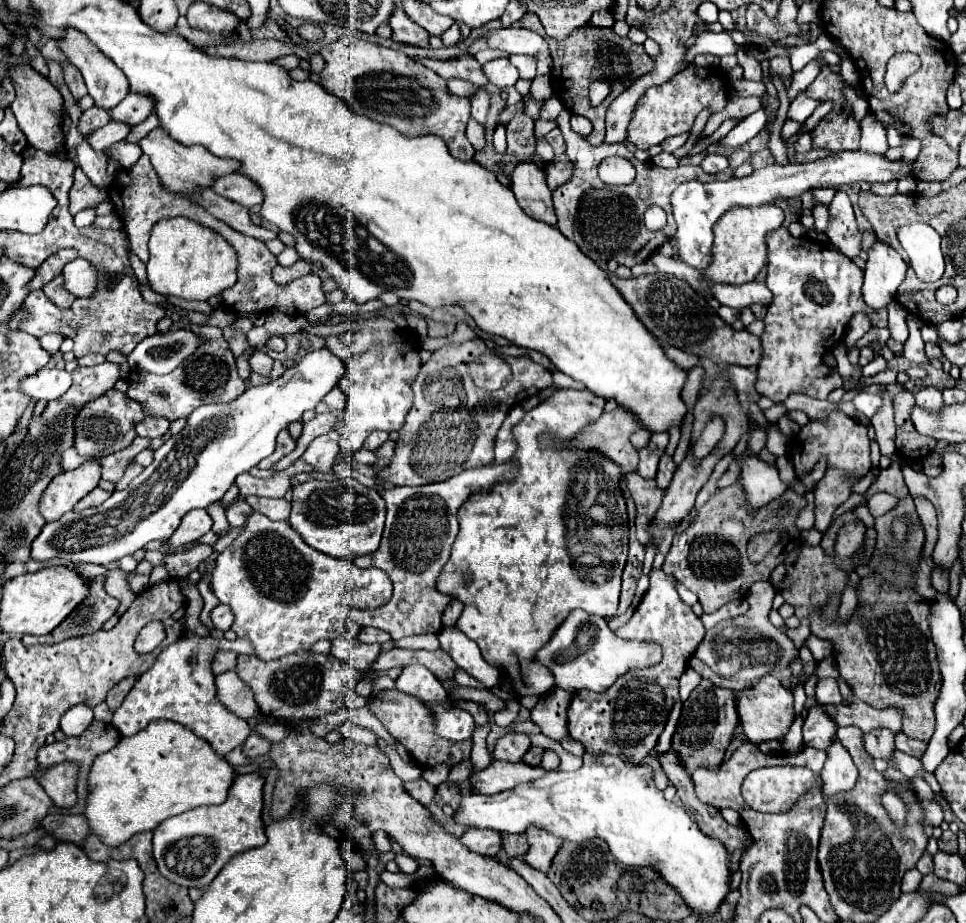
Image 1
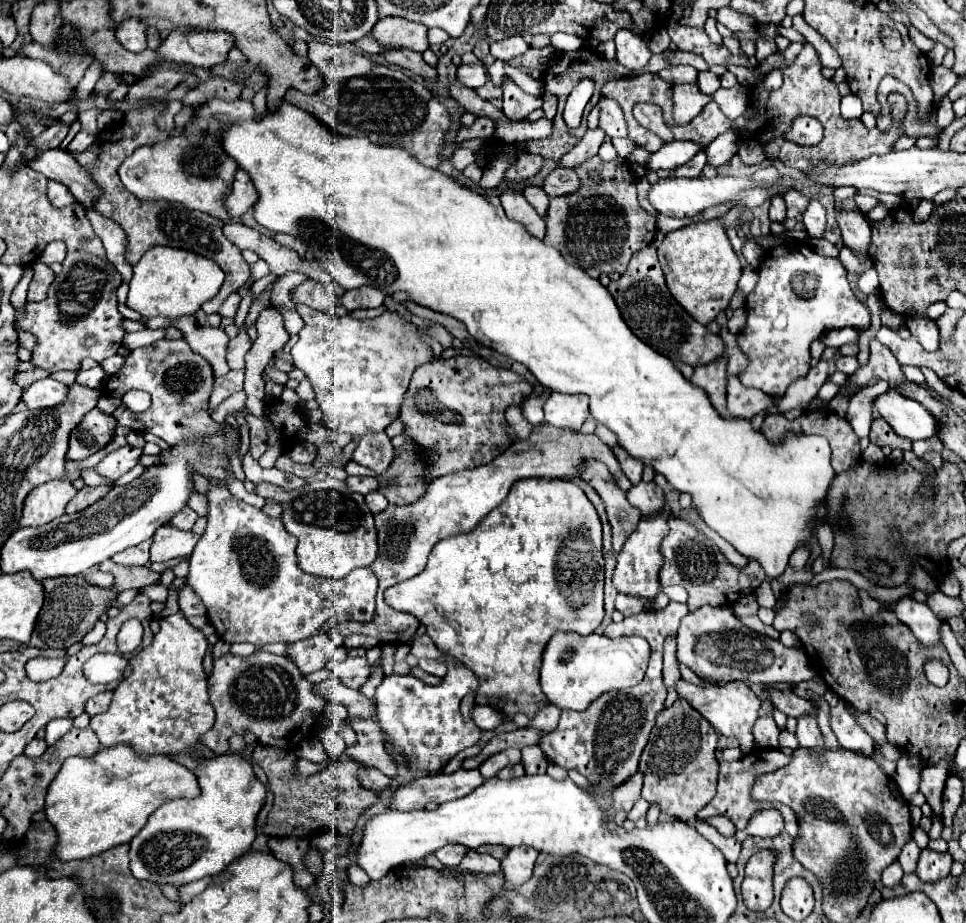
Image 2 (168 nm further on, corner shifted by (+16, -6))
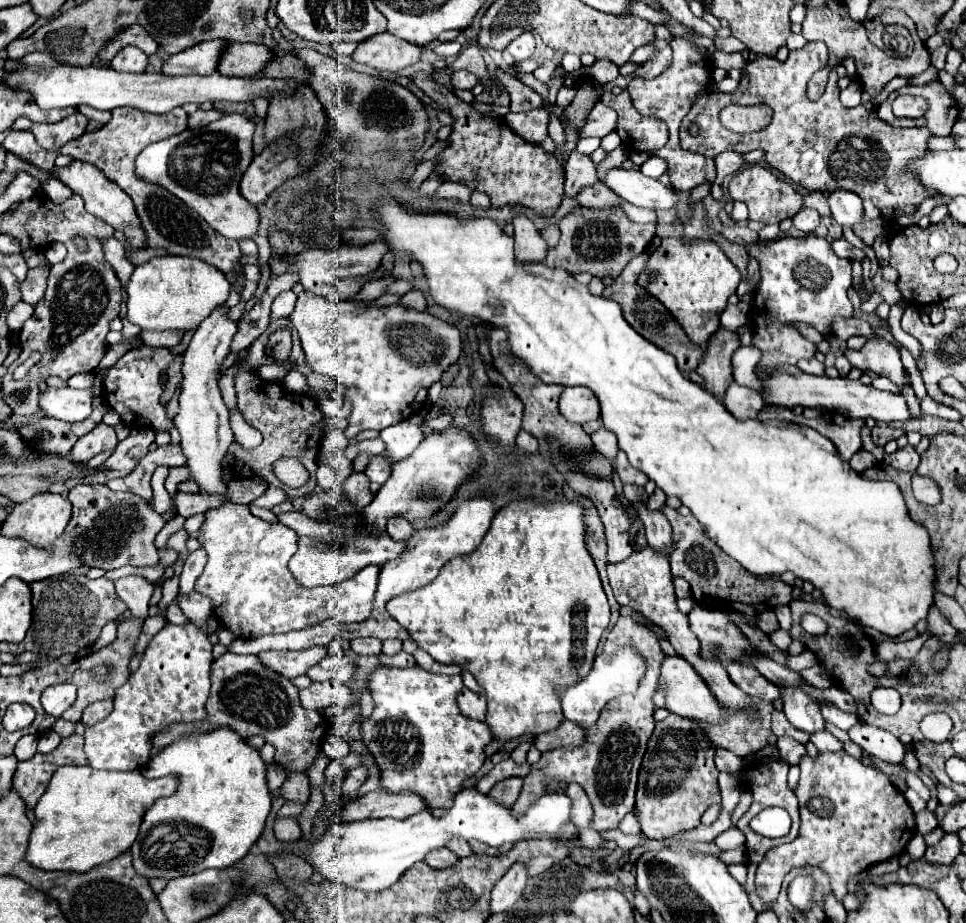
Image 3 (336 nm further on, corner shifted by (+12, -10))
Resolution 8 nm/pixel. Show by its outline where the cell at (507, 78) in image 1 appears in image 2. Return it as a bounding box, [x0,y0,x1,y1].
[456,64,488,90]

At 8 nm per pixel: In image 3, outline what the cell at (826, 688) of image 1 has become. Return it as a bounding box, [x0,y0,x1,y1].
[756,752,916,904]

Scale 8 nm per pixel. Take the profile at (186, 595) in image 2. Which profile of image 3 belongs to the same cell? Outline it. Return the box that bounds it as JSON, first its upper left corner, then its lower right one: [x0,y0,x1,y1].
[180,548,206,596]

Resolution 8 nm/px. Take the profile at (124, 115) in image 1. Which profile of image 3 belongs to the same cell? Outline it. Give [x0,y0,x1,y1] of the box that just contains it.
[162,40,226,76]

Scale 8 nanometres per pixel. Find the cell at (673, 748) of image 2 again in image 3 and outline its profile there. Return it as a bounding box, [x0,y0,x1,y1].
[636,714,720,838]

